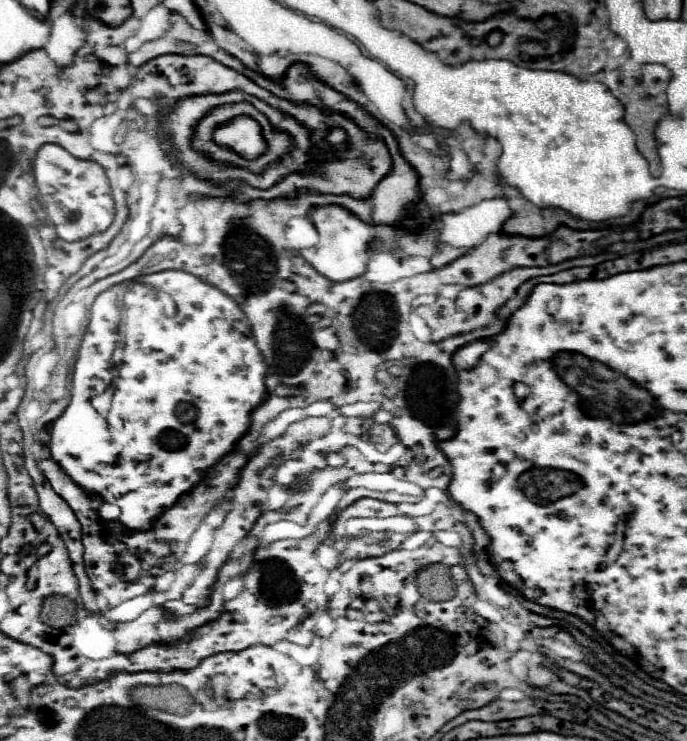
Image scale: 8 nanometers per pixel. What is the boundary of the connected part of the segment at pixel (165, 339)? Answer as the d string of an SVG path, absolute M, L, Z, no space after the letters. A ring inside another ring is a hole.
M166 270L148 274L148 276L138 276L134 280L108 288L94 300L92 312L90 312L90 324L86 328L86 334L80 344L78 360L74 364L72 398L70 398L70 404L64 410L64 414L52 426L50 450L52 450L54 462L60 464L60 468L72 478L72 482L76 482L80 488L84 488L90 496L102 496L106 502L112 502L120 508L120 516L114 522L122 524L122 528L126 528L130 532L152 530L152 524L160 518L160 512L164 512L164 508L172 508L182 494L192 492L192 488L206 476L206 472L212 466L216 466L226 454L230 454L234 444L248 432L252 410L256 406L260 406L268 396L268 388L266 388L268 366L266 366L264 356L262 356L260 348L256 346L254 338L244 336L240 330L236 330L236 322L244 322L244 320L246 320L244 312L228 294L220 292L220 288L182 270ZM108 366L110 366L110 374L112 374L110 384L114 382L114 398L112 398L108 416L100 416L92 408L90 400L92 400L92 396L102 392L102 382L108 382Z

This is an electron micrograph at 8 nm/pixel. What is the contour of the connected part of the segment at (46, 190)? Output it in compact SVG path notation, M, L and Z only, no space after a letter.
M44 144L34 160L34 180L40 200L46 206L48 218L56 228L56 234L66 242L76 242L92 234L104 232L114 220L114 200L110 196L110 184L100 164L90 160L78 160L62 146Z

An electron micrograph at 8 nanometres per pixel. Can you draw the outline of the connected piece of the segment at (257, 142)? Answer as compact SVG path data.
M246 116L234 118L232 122L220 126L214 132L214 140L220 146L234 148L238 154L242 154L248 160L258 158L266 150L266 144L260 136L260 126Z

